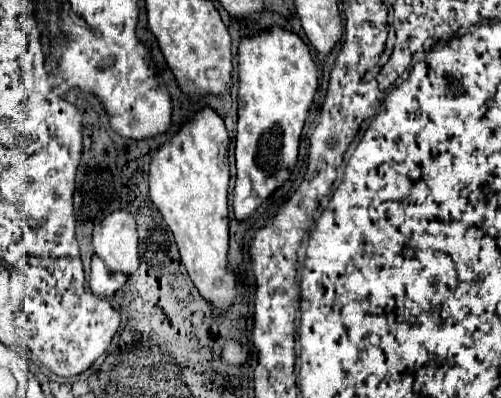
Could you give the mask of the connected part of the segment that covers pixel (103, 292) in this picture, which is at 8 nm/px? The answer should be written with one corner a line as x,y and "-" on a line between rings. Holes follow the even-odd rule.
101,260
91,262
91,280
89,280
89,284
91,284
91,292
95,296
109,298
125,284
127,276
125,274
109,274
101,264
103,264
-
95,272
99,272
99,276
95,276
-
99,284
103,284
103,288
99,288
-
111,288
113,288
113,294
111,294

